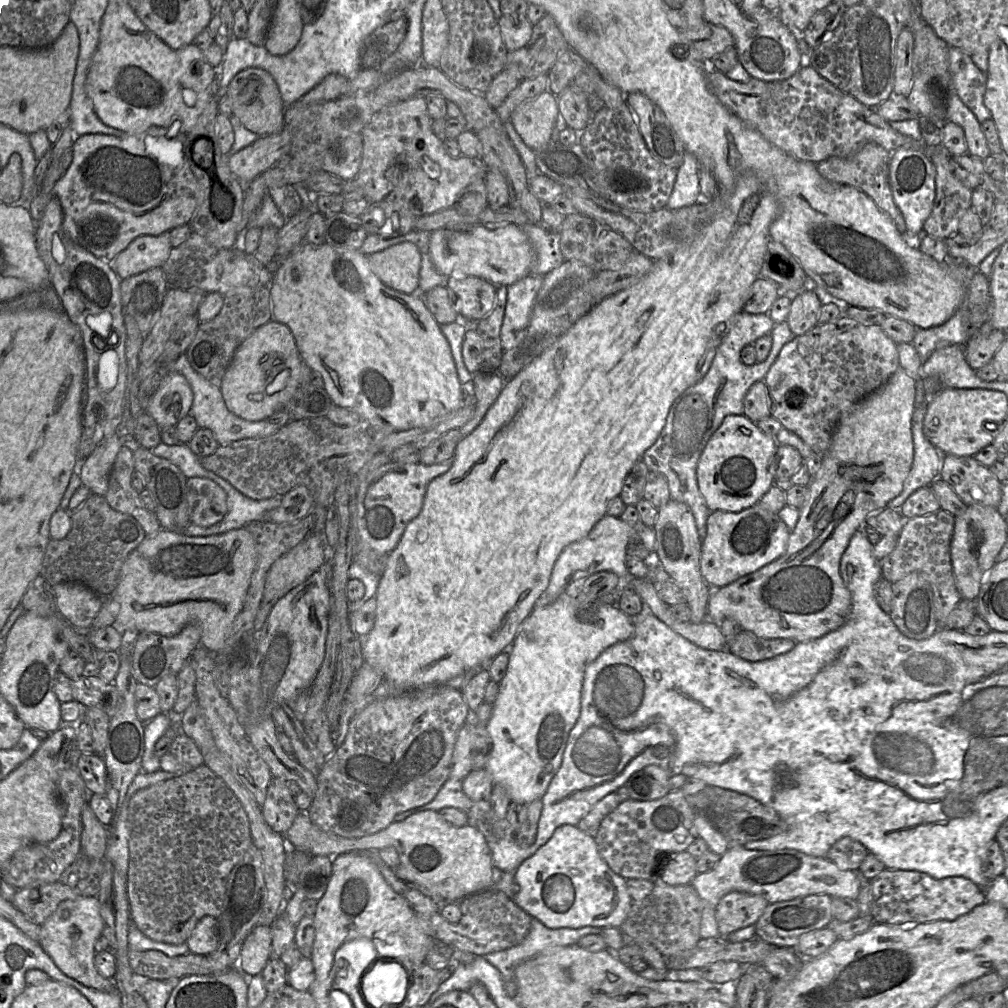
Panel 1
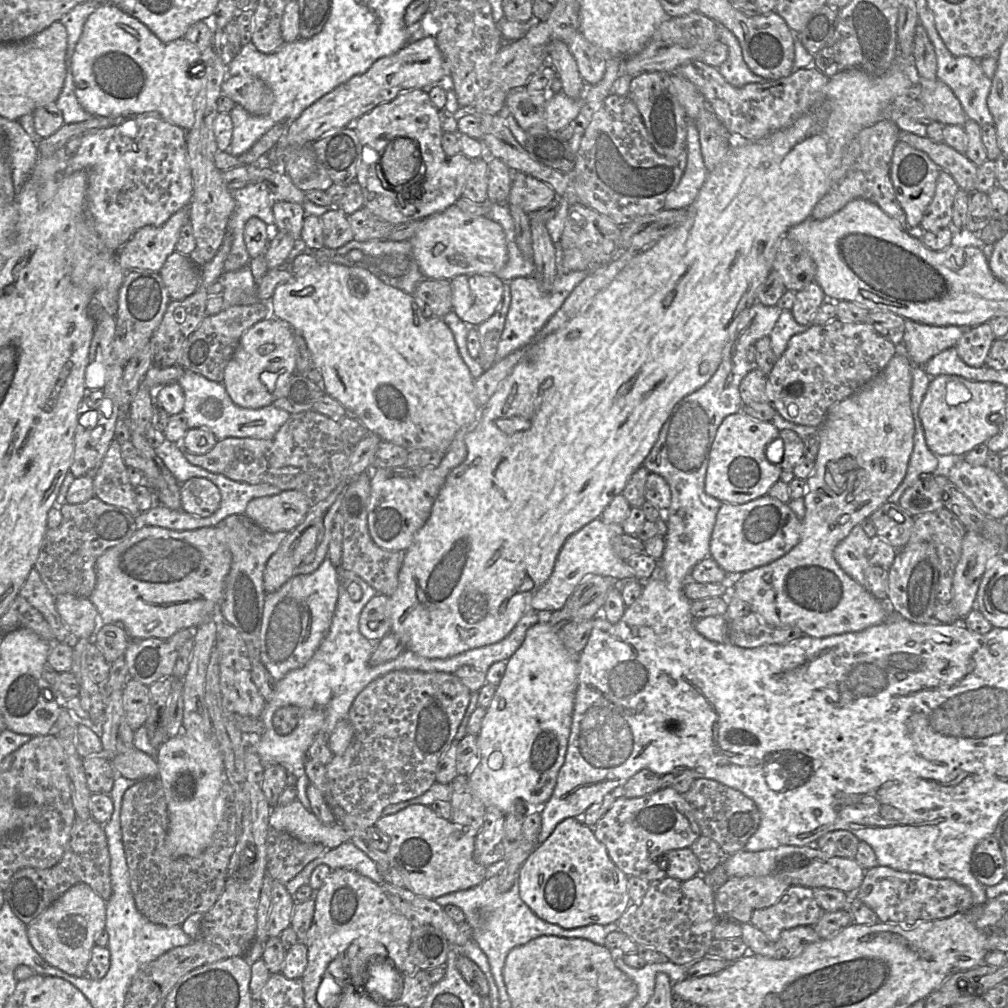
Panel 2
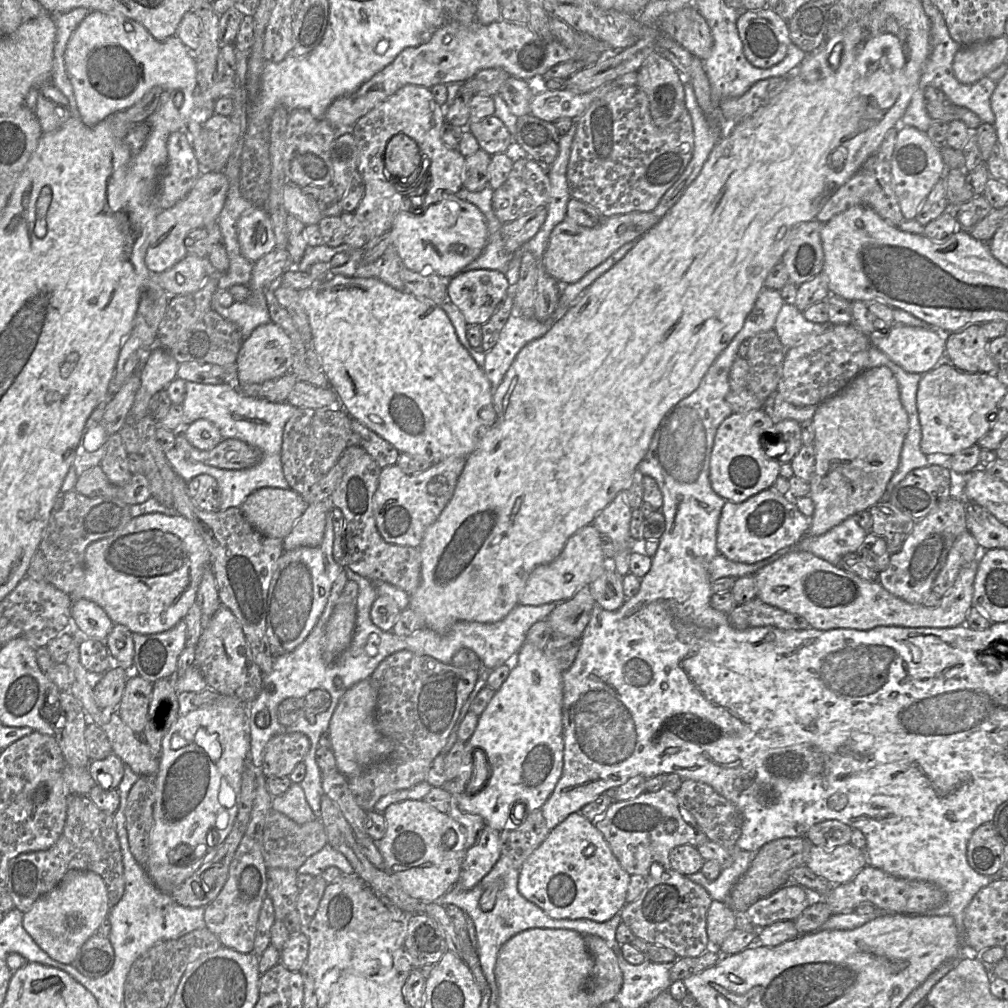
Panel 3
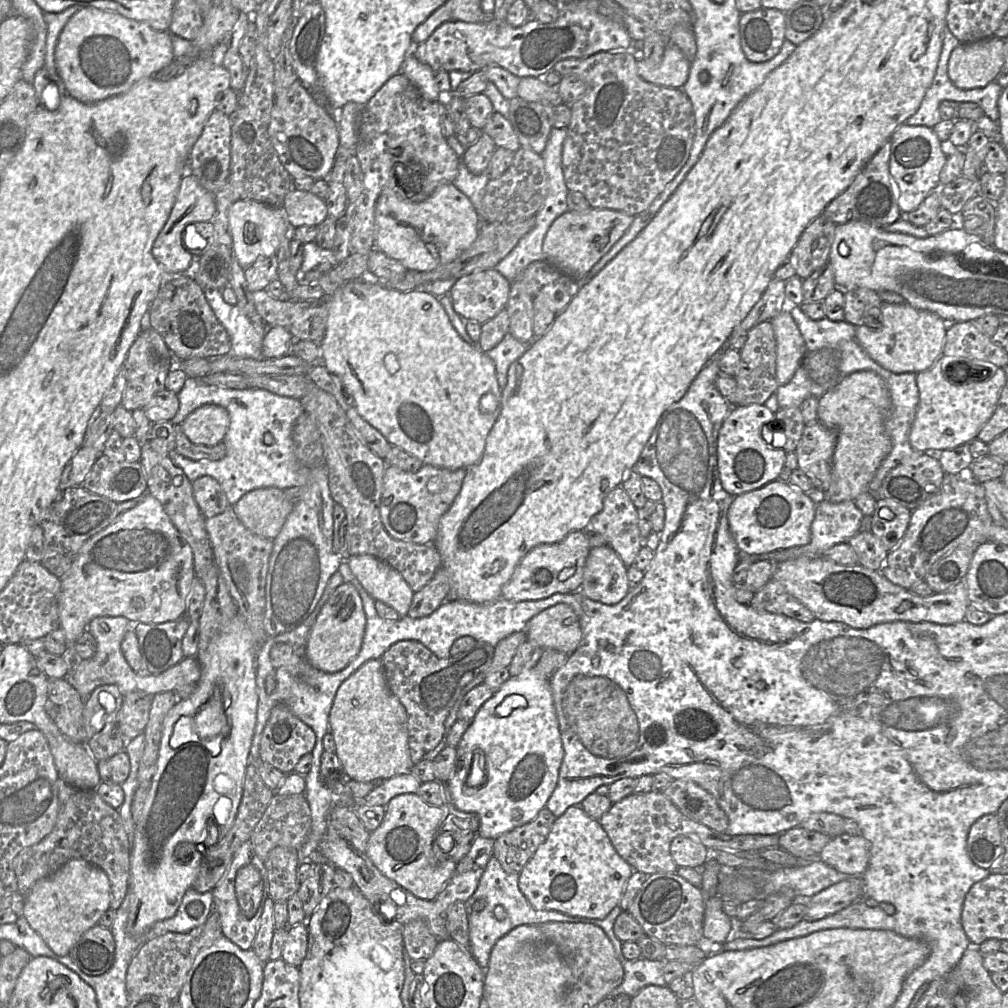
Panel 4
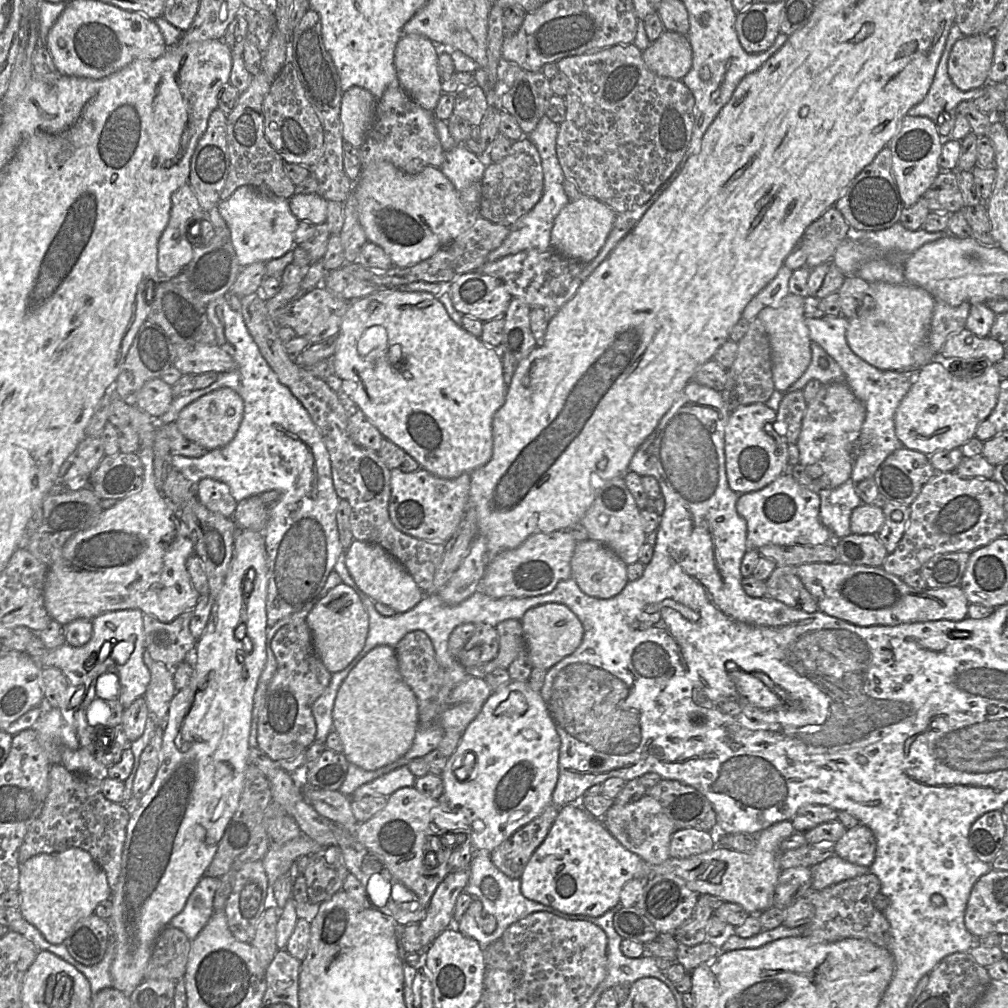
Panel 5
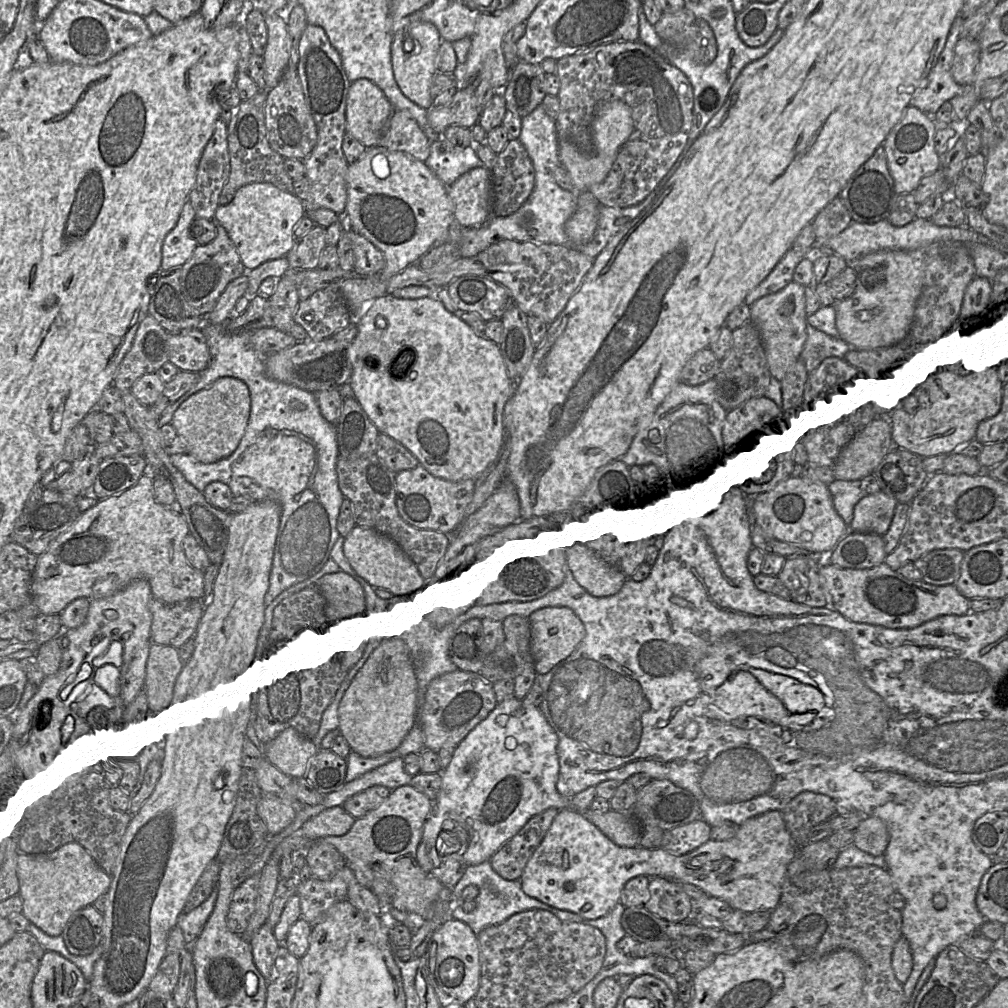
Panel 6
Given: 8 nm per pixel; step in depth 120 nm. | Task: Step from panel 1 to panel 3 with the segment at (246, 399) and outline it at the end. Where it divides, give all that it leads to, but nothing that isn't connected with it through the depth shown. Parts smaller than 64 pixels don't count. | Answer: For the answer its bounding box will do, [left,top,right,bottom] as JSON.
[235,321,292,384]

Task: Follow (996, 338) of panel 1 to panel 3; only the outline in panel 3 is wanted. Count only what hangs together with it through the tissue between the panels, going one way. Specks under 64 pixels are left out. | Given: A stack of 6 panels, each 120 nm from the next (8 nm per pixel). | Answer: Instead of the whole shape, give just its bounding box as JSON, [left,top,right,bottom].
[946,324,1002,374]

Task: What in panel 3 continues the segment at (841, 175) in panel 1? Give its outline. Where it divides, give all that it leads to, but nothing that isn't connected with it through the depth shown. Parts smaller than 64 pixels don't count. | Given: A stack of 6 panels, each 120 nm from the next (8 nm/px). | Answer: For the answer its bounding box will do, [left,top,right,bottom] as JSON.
[815,129,904,227]

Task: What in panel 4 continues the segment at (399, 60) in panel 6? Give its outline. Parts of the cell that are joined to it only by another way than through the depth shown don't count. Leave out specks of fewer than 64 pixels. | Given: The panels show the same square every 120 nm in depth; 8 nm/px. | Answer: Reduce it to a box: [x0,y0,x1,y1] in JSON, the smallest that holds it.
[401,53,442,101]

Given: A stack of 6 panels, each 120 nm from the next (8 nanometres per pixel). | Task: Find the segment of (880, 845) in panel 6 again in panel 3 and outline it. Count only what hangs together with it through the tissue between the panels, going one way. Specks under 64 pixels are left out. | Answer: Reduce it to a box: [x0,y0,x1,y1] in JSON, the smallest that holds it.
[805,843,867,885]

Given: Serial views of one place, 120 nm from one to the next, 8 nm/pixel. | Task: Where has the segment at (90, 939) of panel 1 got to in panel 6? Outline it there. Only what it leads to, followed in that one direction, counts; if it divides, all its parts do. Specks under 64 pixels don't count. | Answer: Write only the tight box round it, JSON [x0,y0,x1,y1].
[17,840,111,936]

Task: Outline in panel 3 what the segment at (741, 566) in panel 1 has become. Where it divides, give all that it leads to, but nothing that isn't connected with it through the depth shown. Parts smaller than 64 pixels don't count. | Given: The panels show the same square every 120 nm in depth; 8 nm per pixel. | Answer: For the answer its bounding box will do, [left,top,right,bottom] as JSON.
[717,486,810,564]

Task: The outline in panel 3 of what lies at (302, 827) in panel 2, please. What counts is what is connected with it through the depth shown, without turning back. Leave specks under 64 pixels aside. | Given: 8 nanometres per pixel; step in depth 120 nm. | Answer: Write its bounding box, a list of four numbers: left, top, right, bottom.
[271,783,316,824]

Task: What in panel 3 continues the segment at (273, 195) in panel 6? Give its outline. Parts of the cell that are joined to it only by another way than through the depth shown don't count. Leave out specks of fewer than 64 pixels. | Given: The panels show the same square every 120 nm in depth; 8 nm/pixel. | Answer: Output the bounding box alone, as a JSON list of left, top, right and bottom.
[237,208,277,264]

